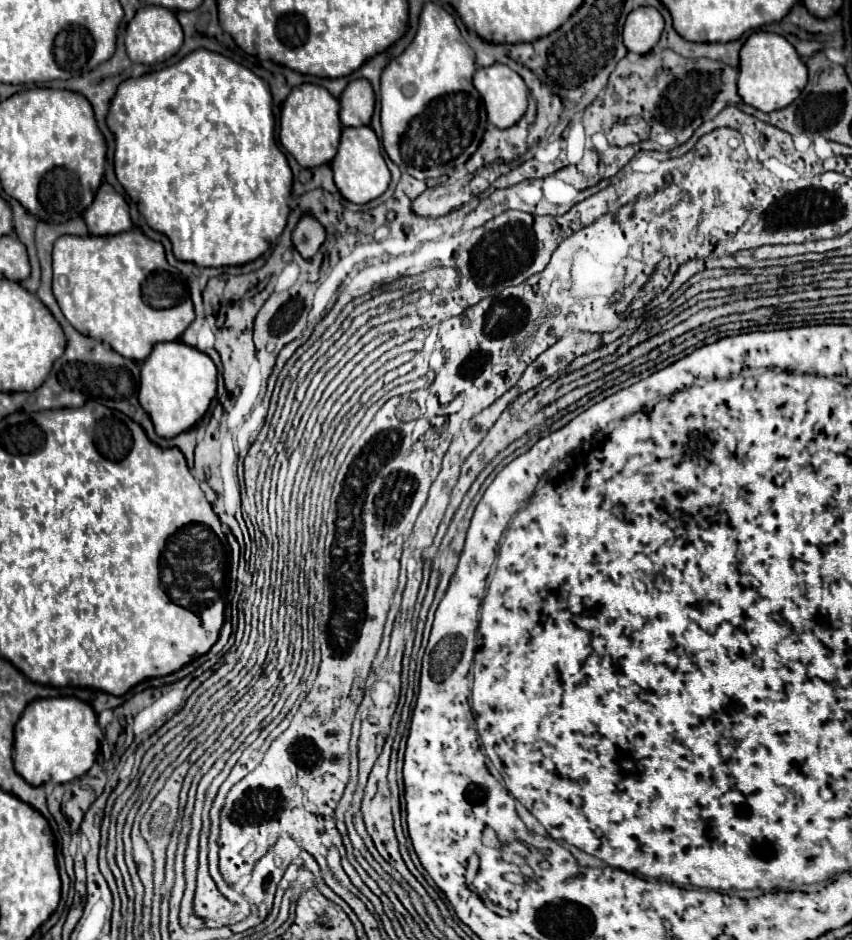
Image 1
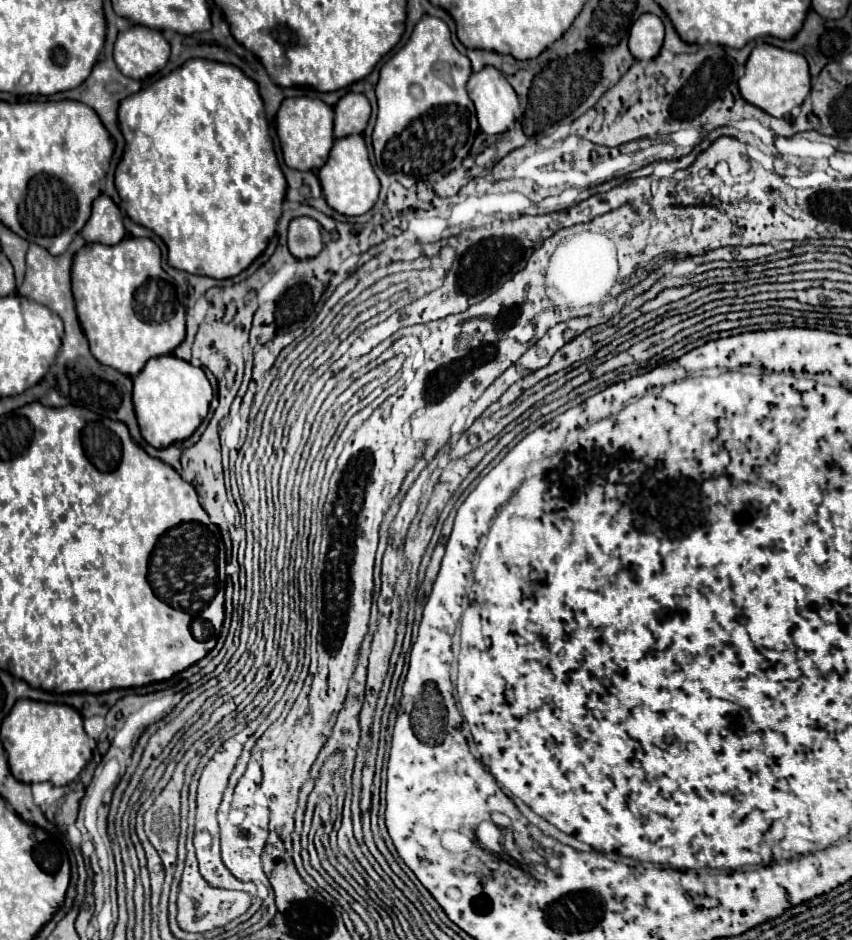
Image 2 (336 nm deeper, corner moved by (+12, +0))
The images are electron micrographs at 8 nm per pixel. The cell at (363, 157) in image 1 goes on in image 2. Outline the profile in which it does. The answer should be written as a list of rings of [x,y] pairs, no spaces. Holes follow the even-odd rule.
[[[350,135],[344,139],[336,139],[326,165],[318,171],[318,179],[322,185],[322,195],[326,197],[328,205],[340,215],[348,215],[348,217],[364,215],[378,201],[380,181],[372,169],[368,149],[366,149],[362,135]]]

